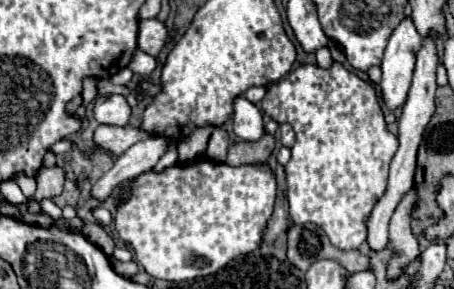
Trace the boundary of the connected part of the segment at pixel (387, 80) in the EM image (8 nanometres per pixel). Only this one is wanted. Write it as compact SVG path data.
M404 18L392 32L382 60L380 94L386 108L392 112L406 102L420 46L422 36L418 34L412 18Z

